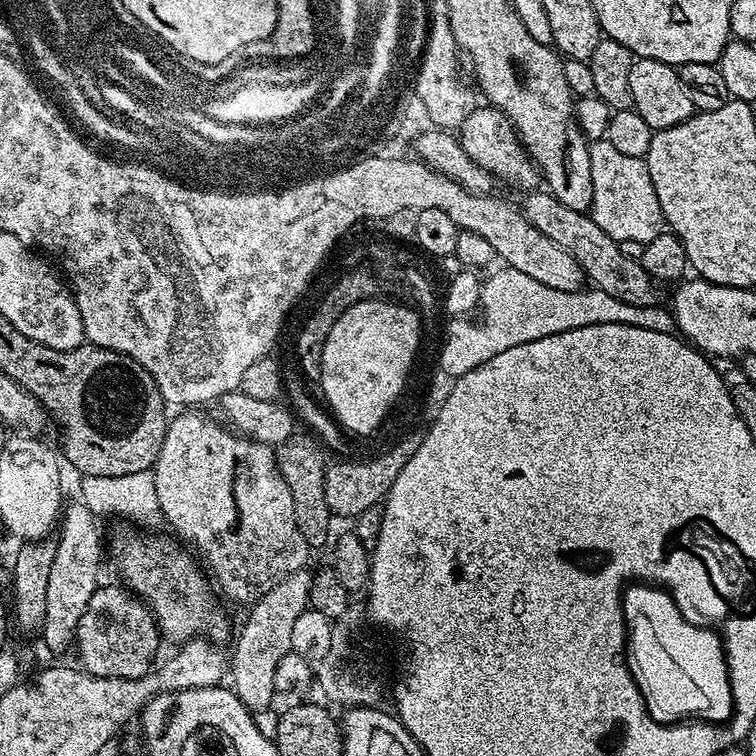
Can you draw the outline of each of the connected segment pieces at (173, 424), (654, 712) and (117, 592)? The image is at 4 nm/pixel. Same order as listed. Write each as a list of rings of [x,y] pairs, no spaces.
[[[203,411],[181,412],[184,412],[181,416],[173,415],[169,419],[162,450],[158,450],[158,458],[151,469],[154,490],[158,490],[160,515],[172,523],[173,533],[181,532],[176,534],[195,549],[225,601],[252,606],[274,586],[308,564],[310,549],[296,521],[290,486],[279,472],[273,445],[235,431],[232,433],[230,429],[207,420],[200,413]]]
[[[633,583],[622,593],[624,624],[628,627],[626,655],[632,680],[642,694],[646,710],[660,724],[695,718],[724,722],[732,715],[732,691],[724,641],[713,629],[701,628],[684,618],[674,598],[659,586]]]
[[[116,584],[98,587],[90,598],[78,621],[74,652],[80,655],[79,667],[92,676],[140,679],[157,663],[156,651],[162,643],[160,629],[144,601]]]

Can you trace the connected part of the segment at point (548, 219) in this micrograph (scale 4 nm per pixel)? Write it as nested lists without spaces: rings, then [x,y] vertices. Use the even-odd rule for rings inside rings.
[[[547,190],[530,193],[524,204],[522,203],[522,211],[524,217],[535,228],[542,230],[542,234],[550,238],[550,242],[562,246],[562,250],[571,254],[574,262],[582,266],[585,277],[595,287],[606,290],[606,294],[611,294],[613,298],[622,302],[630,302],[630,306],[654,306],[665,303],[665,285],[653,280],[652,275],[643,268],[639,260],[626,258],[619,243],[612,240],[601,226],[596,225],[588,212],[570,210],[570,206],[562,206],[562,202],[558,202],[558,198],[554,198]]]

